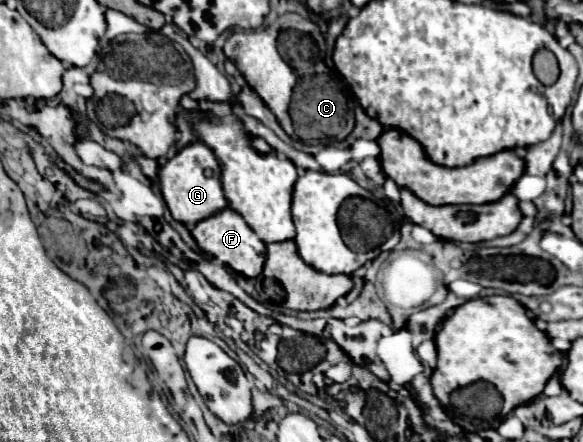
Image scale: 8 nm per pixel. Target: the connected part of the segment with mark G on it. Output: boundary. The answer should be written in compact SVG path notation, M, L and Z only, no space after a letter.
M196 141L188 147L184 147L174 159L170 159L160 169L162 195L176 221L190 227L190 225L228 207L228 199L226 199L226 195L222 191L222 183L220 183L220 171L222 171L222 165L218 161L218 157L202 141Z

